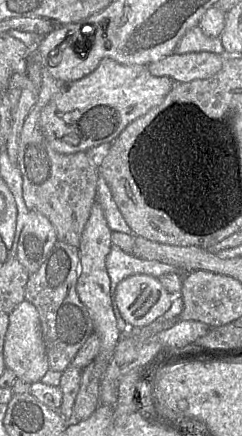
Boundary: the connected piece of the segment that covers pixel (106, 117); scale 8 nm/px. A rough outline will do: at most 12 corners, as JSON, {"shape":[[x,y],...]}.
{"shape":[[103,58],[44,107],[61,154],[112,143],[176,82]]}

